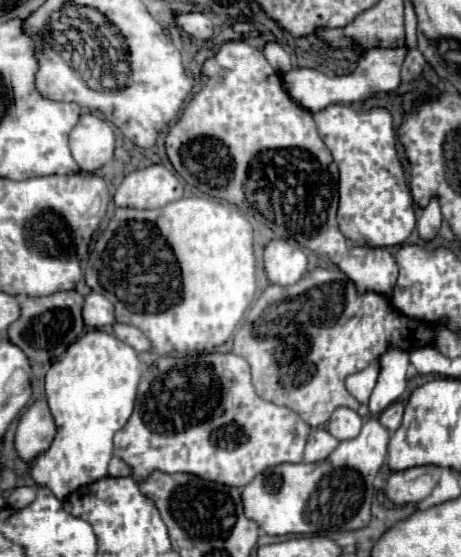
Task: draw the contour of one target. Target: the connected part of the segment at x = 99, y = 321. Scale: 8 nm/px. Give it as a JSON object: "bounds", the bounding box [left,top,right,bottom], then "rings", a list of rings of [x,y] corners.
{"bounds":[83,292,115,328],"rings":[[[91,292],[85,298],[83,320],[85,320],[85,326],[89,326],[89,328],[103,328],[103,326],[115,322],[115,308],[103,294]]]}

